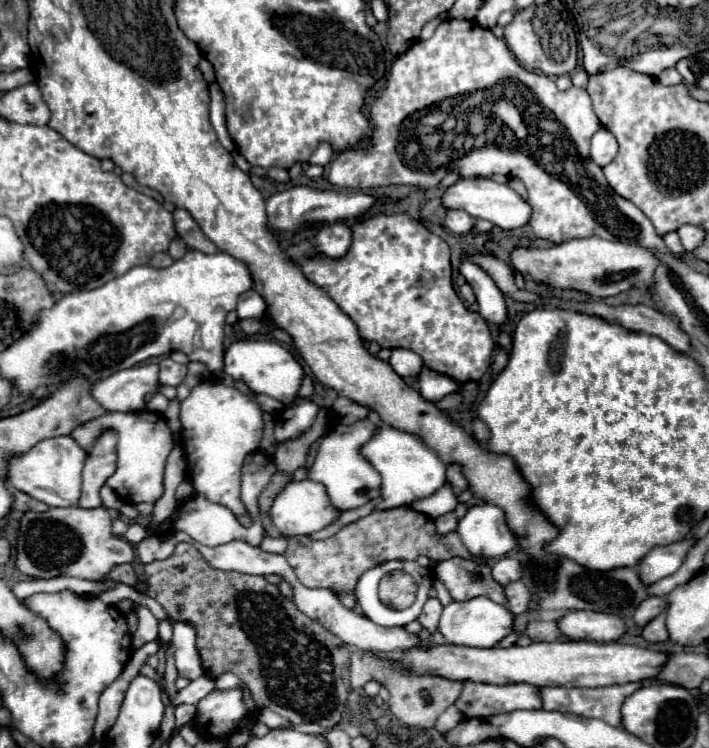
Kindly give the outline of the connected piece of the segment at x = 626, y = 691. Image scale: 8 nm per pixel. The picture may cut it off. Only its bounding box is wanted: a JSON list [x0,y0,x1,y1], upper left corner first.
[542,682,642,726]

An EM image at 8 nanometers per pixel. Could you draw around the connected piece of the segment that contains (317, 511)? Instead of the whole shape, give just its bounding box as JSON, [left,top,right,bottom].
[272,478,340,536]

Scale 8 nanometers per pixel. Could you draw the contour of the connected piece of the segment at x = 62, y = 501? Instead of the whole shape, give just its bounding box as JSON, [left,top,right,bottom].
[6,436,86,508]

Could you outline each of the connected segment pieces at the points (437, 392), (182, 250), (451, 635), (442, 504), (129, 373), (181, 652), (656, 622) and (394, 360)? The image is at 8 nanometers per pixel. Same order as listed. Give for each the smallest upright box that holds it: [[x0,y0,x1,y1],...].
[[418,368,460,402],[168,238,186,260],[438,596,514,648],[412,484,458,518],[92,364,160,412],[174,622,204,680],[642,610,668,642],[390,348,424,378]]

